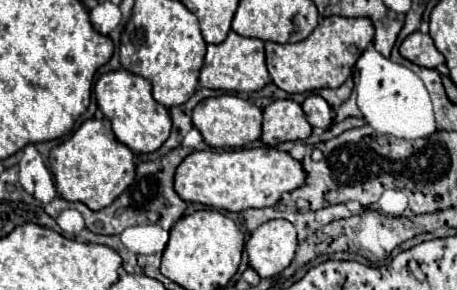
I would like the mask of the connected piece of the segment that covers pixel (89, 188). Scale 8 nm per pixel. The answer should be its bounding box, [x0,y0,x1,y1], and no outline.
[49,119,135,211]

